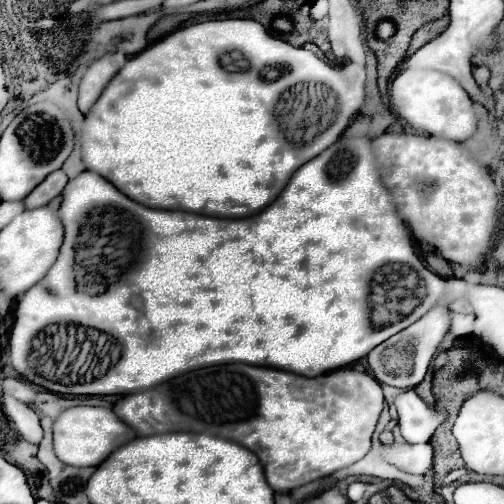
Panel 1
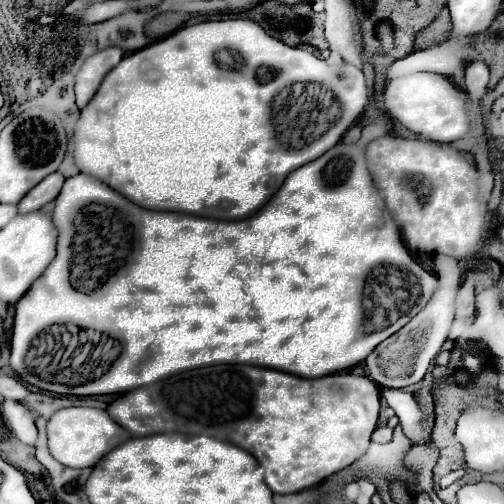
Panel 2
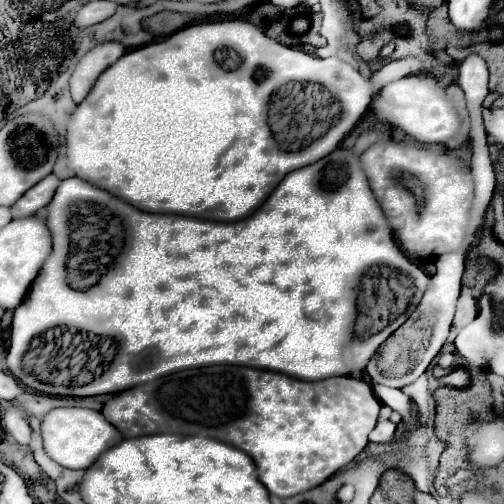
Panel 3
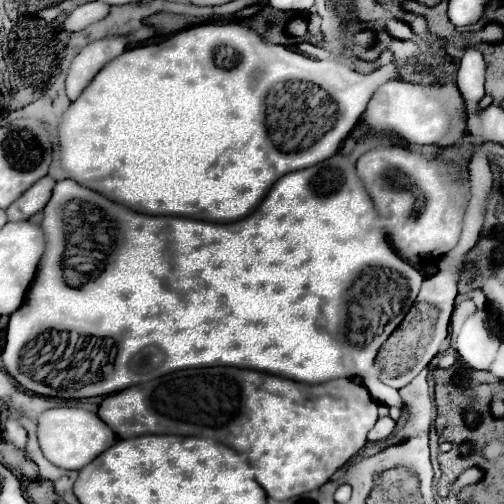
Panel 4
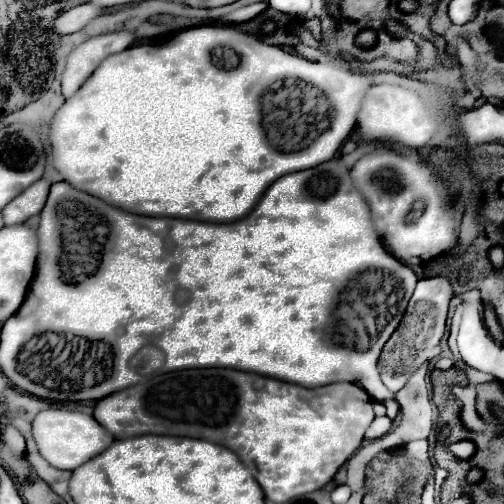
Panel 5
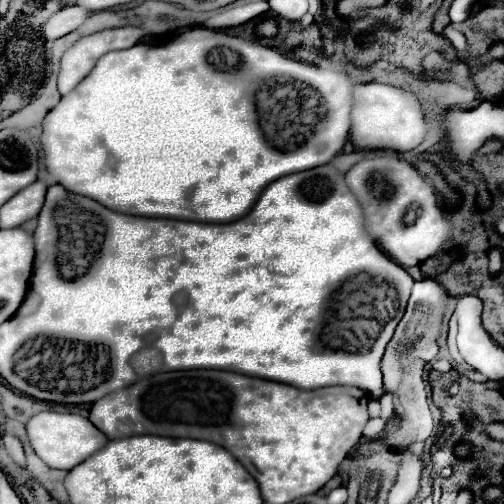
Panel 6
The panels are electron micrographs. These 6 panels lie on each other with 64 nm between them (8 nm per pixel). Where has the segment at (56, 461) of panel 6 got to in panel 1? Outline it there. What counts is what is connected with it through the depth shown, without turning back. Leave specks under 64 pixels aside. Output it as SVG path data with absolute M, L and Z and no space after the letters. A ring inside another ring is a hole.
M76 406L64 410L52 426L54 432L54 452L68 466L98 466L102 464L116 448L120 448L126 440L136 438L134 430L126 426L110 408L92 408L92 406Z

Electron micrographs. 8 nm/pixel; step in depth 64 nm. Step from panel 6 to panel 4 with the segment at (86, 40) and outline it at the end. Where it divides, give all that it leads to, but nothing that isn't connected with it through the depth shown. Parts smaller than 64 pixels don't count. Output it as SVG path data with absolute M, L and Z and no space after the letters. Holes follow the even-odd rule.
M108 36L86 44L72 60L66 76L66 94L70 100L80 96L82 88L90 84L96 72L112 58L120 56L128 46L126 36Z

